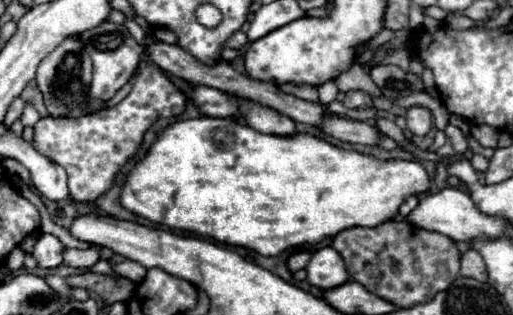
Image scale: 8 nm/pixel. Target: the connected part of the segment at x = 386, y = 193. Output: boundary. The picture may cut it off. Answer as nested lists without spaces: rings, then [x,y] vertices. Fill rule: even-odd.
[[[196,118],[176,122],[160,134],[148,156],[128,174],[122,206],[176,230],[208,236],[230,246],[244,246],[262,256],[278,256],[294,246],[334,238],[348,228],[380,226],[398,214],[406,198],[428,190],[428,172],[416,160],[378,160],[372,154],[332,146],[306,132],[276,136],[256,132],[230,118]]]

